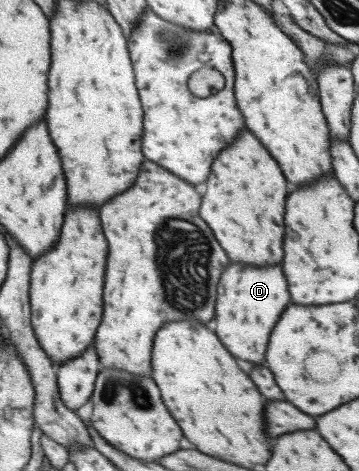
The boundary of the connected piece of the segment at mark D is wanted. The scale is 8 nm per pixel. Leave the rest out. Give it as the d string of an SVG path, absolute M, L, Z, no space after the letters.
M230 263L220 275L215 301L214 335L224 349L242 361L262 365L268 333L278 321L282 309L290 303L280 267L240 267L238 263Z

